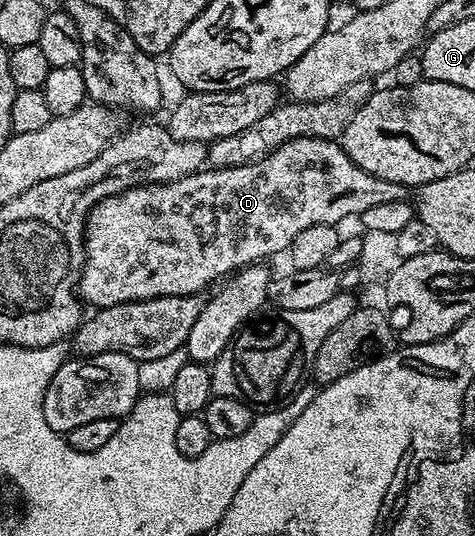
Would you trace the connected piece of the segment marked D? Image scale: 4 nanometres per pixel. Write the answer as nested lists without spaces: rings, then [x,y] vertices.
[[[310,136],[288,140],[283,146],[279,146],[271,154],[267,154],[261,160],[256,160],[253,164],[244,164],[234,168],[209,166],[202,171],[192,172],[189,176],[172,180],[170,184],[142,184],[136,188],[128,188],[125,192],[119,192],[115,196],[101,200],[89,212],[84,234],[87,263],[81,274],[79,296],[82,301],[88,302],[90,300],[94,309],[115,306],[132,300],[150,300],[156,296],[196,296],[204,293],[203,290],[208,284],[214,283],[213,285],[216,285],[230,274],[245,268],[246,265],[268,261],[268,256],[273,256],[276,252],[284,253],[295,242],[295,238],[299,238],[299,234],[303,234],[303,230],[307,230],[307,226],[323,226],[324,224],[337,226],[340,225],[340,220],[345,220],[348,216],[360,218],[363,210],[371,210],[371,206],[379,206],[383,202],[404,200],[406,196],[407,188],[405,186],[384,181],[383,178],[377,178],[357,166],[337,140],[323,140]]]

